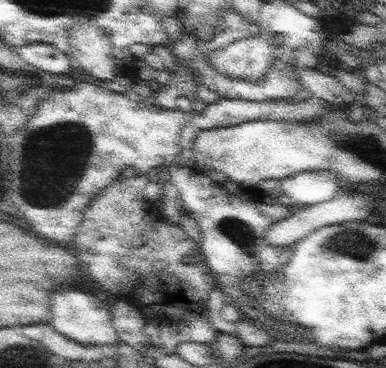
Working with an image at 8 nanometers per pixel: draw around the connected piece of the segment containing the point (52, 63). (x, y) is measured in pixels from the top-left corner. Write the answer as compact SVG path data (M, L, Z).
M48 43L24 45L18 49L20 56L36 68L50 74L64 74L70 68L71 56L66 56L58 47Z

